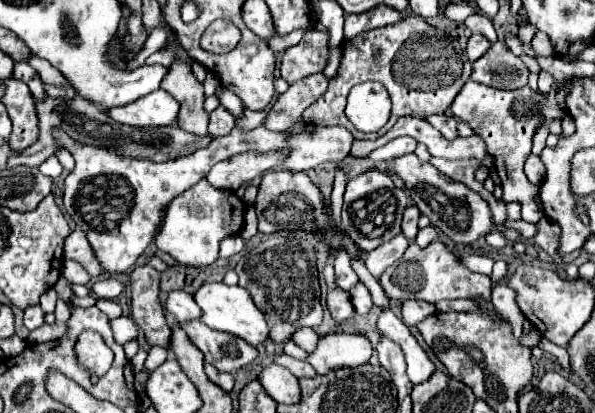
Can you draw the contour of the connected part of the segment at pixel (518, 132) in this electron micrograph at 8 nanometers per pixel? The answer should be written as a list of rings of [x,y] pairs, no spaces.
[[[468,80],[458,92],[456,100],[450,106],[450,112],[466,122],[478,136],[486,140],[486,148],[490,156],[494,156],[494,168],[500,176],[500,184],[504,190],[504,202],[518,202],[522,206],[524,222],[538,222],[544,212],[540,208],[538,192],[540,188],[530,184],[524,174],[524,160],[530,154],[532,138],[542,124],[550,124],[556,118],[564,118],[566,112],[566,96],[570,94],[570,84],[554,84],[548,94],[532,90],[530,86],[518,90],[496,90],[474,80]]]

